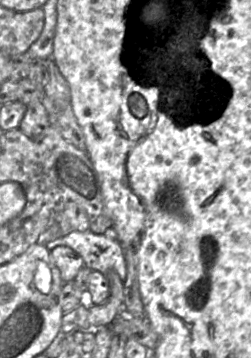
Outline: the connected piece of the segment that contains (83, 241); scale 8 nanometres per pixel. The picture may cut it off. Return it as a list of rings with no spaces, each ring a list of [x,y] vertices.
[[[73,230],[63,237],[48,242],[45,246],[49,251],[57,246],[68,246],[82,257],[84,266],[89,269],[99,271],[104,275],[109,271],[114,271],[123,282],[126,278],[126,260],[123,248],[119,241],[110,233],[97,234],[90,230],[85,232]]]

